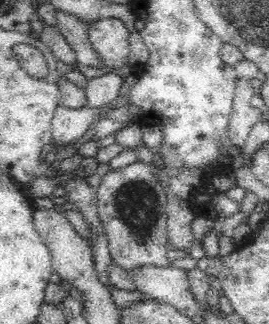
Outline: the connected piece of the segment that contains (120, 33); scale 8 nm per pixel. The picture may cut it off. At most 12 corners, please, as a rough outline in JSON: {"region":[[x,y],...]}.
{"region":[[101,18],[87,30],[104,66],[121,68],[130,55],[129,29]]}

